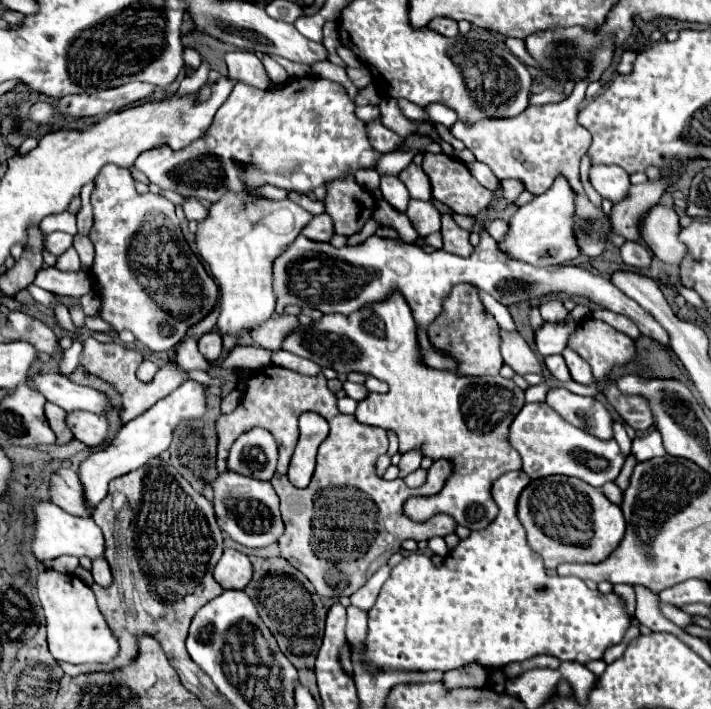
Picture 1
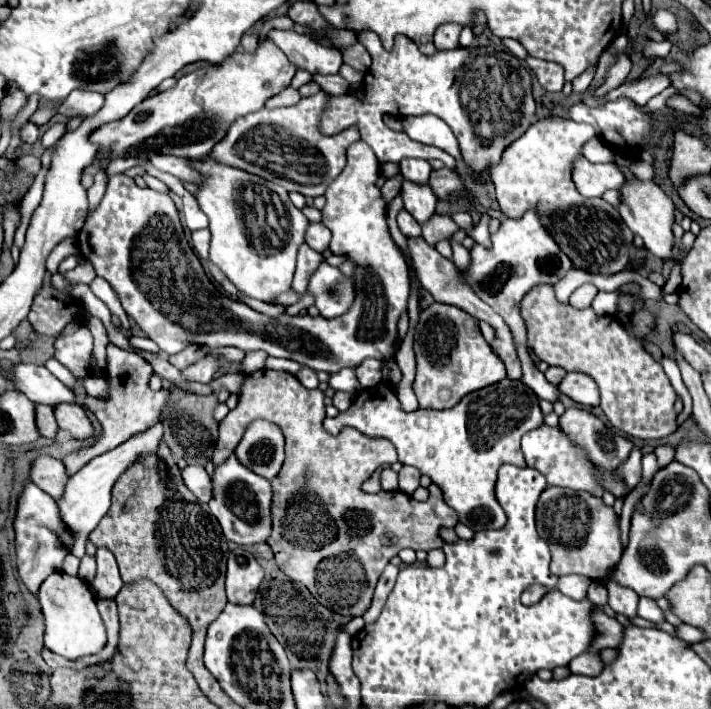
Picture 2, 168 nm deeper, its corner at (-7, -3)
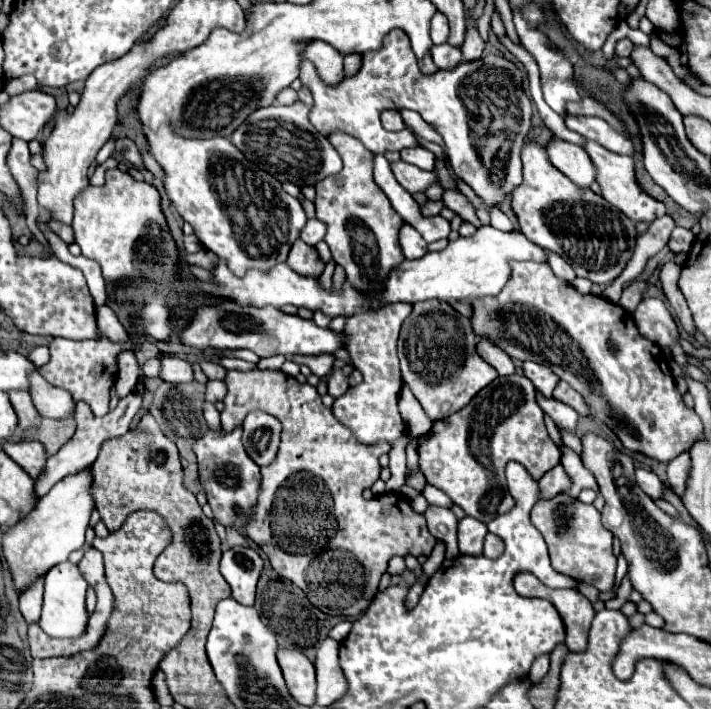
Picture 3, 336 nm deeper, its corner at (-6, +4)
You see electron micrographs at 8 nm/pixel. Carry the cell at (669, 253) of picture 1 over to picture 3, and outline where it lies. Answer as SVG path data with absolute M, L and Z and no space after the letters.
M586 141L586 153L590 157L590 161L594 161L594 167L596 167L596 181L602 189L602 197L614 205L616 209L620 209L626 217L630 217L632 221L646 221L646 223L652 223L654 219L662 217L666 213L666 207L664 203L652 199L650 195L646 195L640 185L636 183L636 177L634 177L634 161L632 157L626 157L626 155L618 155L618 153L612 153L608 151L606 147L598 145L596 141Z

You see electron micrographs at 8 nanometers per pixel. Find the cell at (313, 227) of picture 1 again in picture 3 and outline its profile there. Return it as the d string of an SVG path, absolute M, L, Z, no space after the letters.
M308 219L308 223L306 223L306 227L302 229L302 233L300 233L300 239L304 241L304 243L308 243L308 245L316 245L318 241L322 241L324 239L324 233L326 233L326 225L322 223L322 221L316 221L316 219Z

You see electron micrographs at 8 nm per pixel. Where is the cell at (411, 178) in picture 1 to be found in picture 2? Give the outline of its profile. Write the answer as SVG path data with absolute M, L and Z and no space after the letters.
M403 158L401 160L401 174L405 180L409 180L413 184L427 184L429 174L431 174L431 166L427 160L421 160L421 158Z

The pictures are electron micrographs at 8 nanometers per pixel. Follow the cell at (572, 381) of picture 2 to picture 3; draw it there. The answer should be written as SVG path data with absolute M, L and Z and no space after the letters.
M560 381L560 383L556 385L552 397L558 399L558 401L562 401L562 403L566 403L566 405L570 405L570 407L574 407L578 415L588 415L588 407L586 407L586 403L582 401L582 395L576 393L576 391L574 391L570 385L566 385L564 381Z

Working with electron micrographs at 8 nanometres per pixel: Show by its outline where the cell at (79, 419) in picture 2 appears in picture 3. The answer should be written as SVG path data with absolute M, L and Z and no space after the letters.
M38 371L30 373L30 389L28 389L34 407L42 417L50 419L66 419L74 411L74 401L70 399L70 393L64 389L58 389L50 385Z

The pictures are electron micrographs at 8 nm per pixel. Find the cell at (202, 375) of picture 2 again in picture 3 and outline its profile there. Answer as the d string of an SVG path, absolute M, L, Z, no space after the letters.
M162 357L160 359L162 369L160 369L160 379L168 383L186 383L192 381L192 367L188 361L178 359L178 357Z

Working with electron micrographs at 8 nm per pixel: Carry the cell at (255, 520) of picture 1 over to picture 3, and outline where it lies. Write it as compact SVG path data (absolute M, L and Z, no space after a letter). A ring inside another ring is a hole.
M236 427L234 431L226 433L224 429L212 431L208 429L196 443L194 443L194 455L198 459L198 473L200 473L200 483L206 491L208 503L214 511L214 519L222 525L232 525L232 527L244 527L246 521L250 521L250 511L256 503L258 497L258 487L260 487L260 467L248 457L242 445L242 427ZM234 507L240 507L244 515L236 515Z

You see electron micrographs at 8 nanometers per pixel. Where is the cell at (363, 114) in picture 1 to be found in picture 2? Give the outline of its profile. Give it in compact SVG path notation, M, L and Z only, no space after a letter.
M315 74L314 81L318 83L324 91L334 96L341 96L347 94L351 90L350 85L339 74Z

